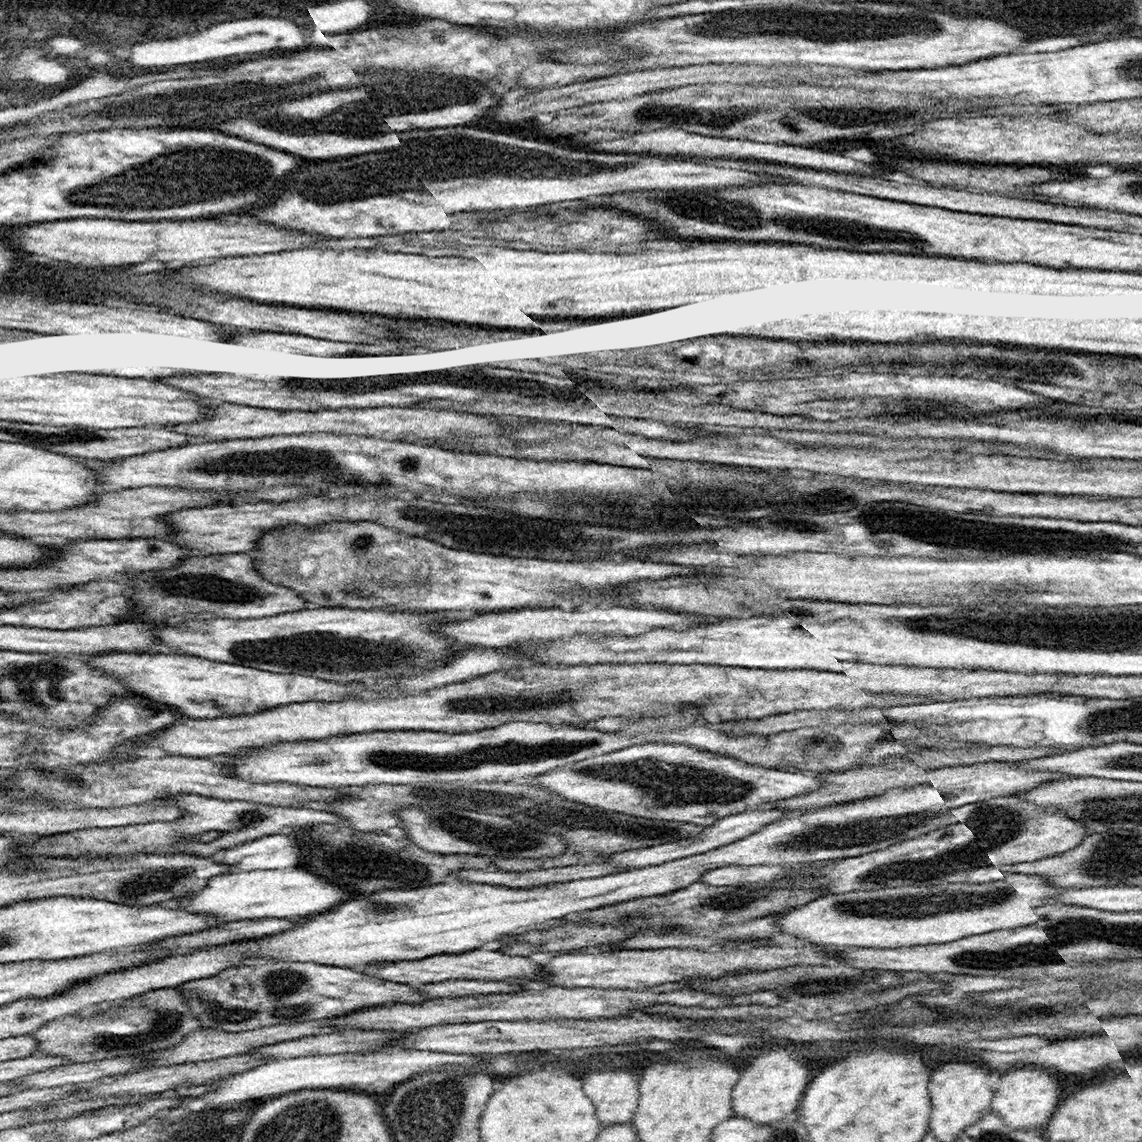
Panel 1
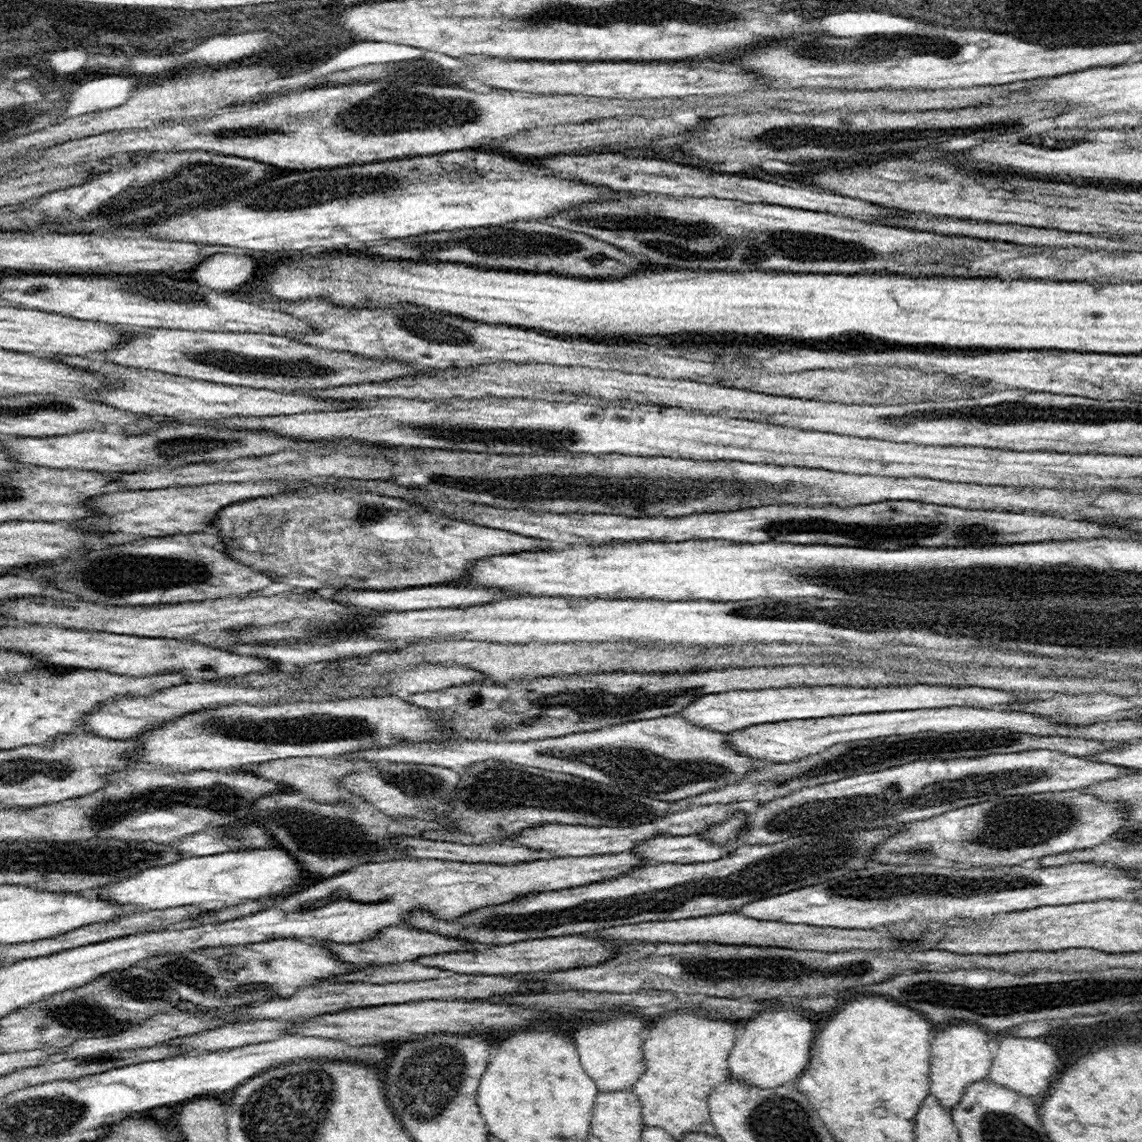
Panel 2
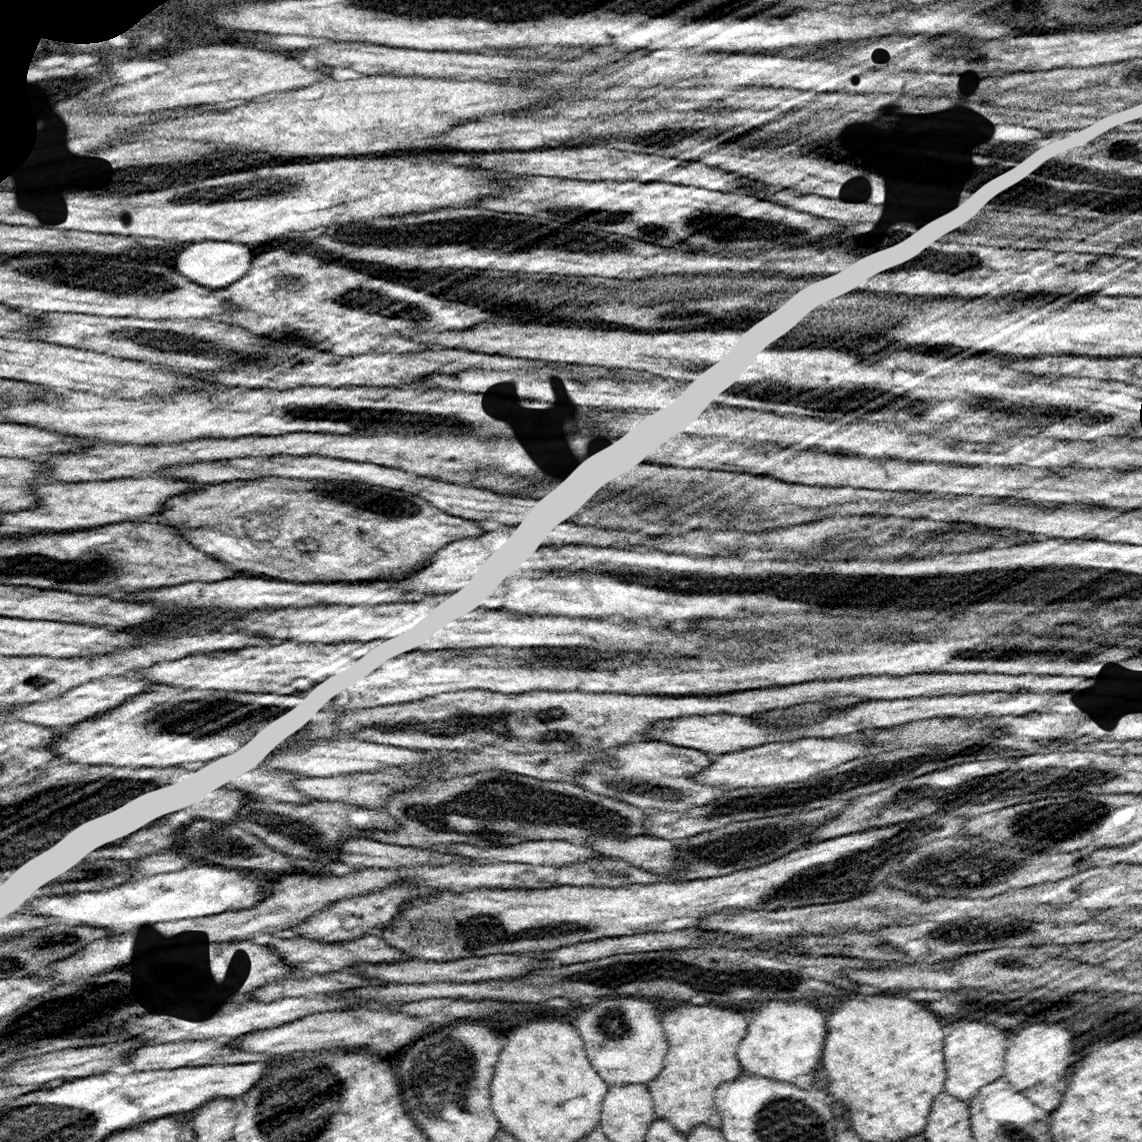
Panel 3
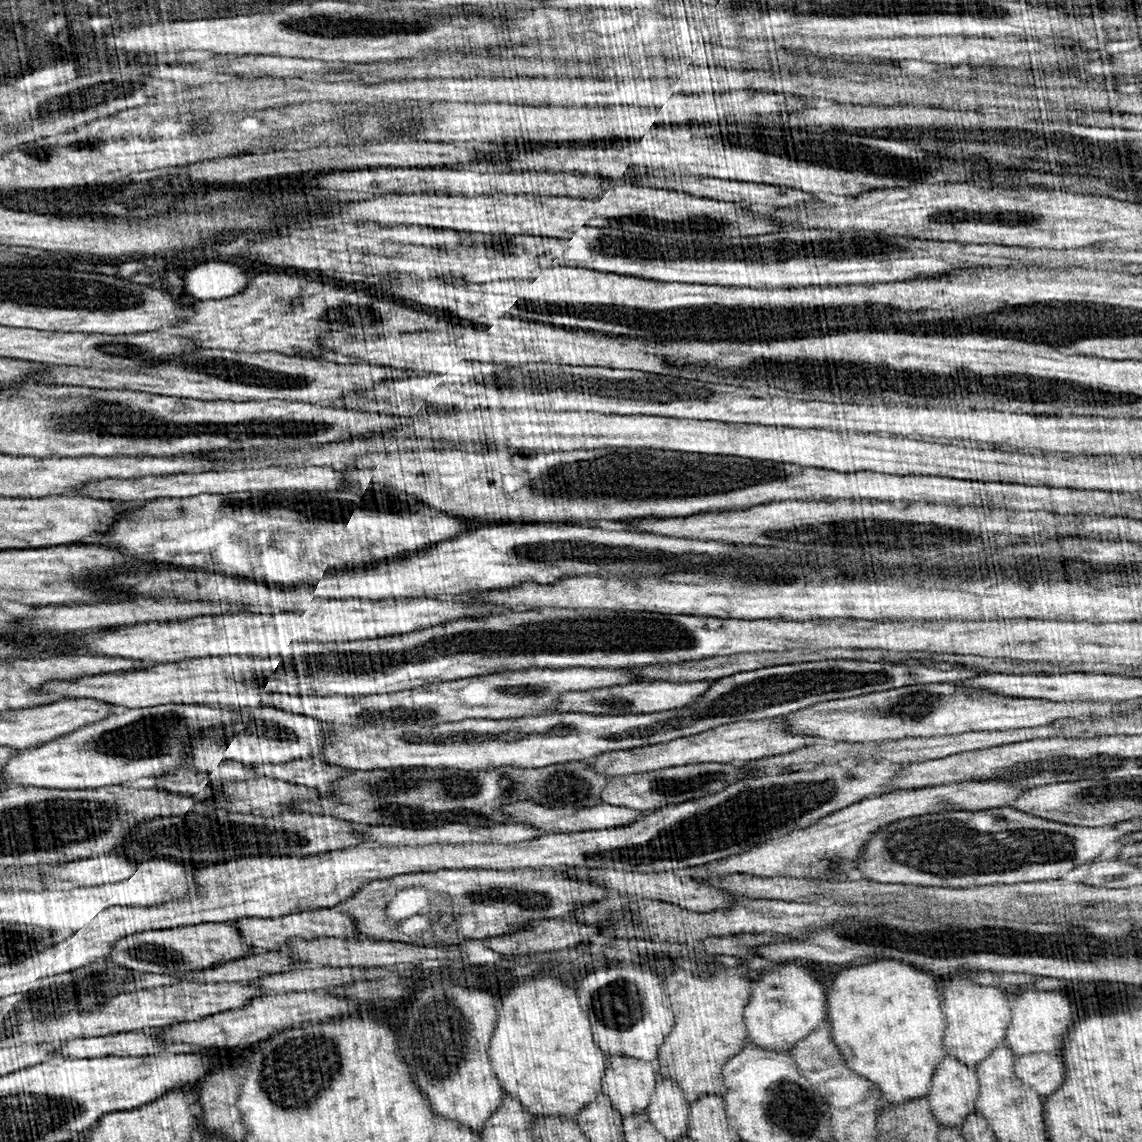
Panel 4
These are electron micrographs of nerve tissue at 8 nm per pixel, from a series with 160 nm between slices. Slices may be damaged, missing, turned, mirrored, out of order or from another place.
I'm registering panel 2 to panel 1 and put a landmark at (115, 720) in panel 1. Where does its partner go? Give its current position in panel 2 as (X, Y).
(109, 704)

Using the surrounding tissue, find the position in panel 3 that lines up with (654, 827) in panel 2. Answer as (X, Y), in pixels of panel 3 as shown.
(667, 845)

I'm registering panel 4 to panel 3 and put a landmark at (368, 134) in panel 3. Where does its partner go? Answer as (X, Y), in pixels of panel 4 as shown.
(370, 151)

